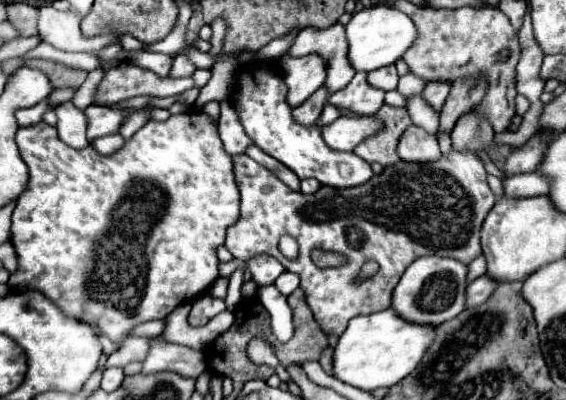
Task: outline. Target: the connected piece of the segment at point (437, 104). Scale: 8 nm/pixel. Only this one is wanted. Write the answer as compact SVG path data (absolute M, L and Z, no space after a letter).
M428 81L424 91L422 91L422 97L436 109L440 111L440 107L444 105L448 93L450 93L450 87L452 87L452 81Z

